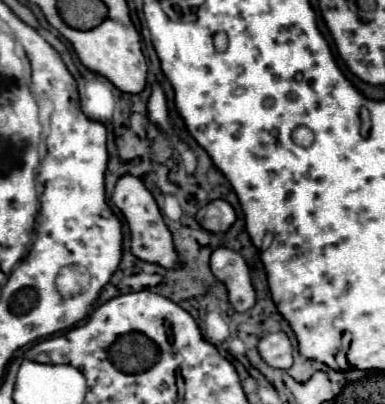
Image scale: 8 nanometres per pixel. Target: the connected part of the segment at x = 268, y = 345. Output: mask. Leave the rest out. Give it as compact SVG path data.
M282 333L282 341L276 335L266 335L264 339L260 339L258 351L260 357L272 367L288 369L292 365L292 345L284 333Z

